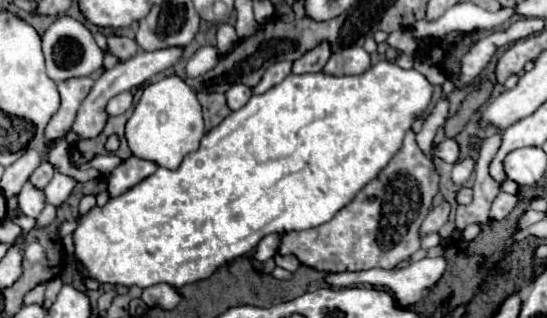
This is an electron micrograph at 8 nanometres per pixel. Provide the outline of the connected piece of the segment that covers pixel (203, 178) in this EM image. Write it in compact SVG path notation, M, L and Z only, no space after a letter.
M377 61L371 65L363 75L327 75L327 73L307 73L307 75L289 75L281 85L275 85L269 89L269 93L253 95L249 103L233 111L221 125L205 133L201 139L201 147L195 153L189 153L189 157L183 159L181 167L177 171L159 167L151 177L143 179L139 185L129 189L117 199L109 199L103 209L93 207L87 215L79 219L79 225L73 233L75 237L75 257L77 261L83 261L83 273L87 277L97 279L99 283L113 283L113 285L137 285L141 289L157 285L157 283L169 283L173 287L183 287L187 283L199 281L209 277L215 269L225 265L227 261L233 261L235 257L241 257L257 247L257 243L269 235L269 233L287 233L287 231L301 231L311 229L317 225L323 225L335 217L339 209L343 209L347 203L353 201L353 197L379 175L379 171L389 163L389 159L401 149L405 133L413 127L413 121L421 117L433 97L433 85L427 81L427 77L415 69L401 69L393 61Z

